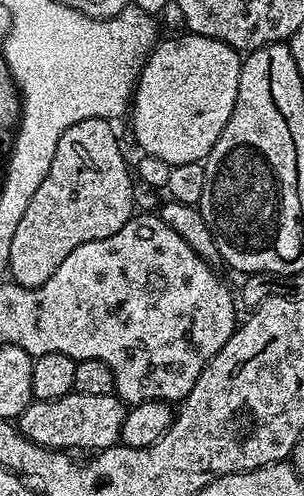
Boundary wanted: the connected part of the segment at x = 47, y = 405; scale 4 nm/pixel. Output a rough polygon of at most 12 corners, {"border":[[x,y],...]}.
{"border":[[114,393],[35,399],[17,426],[53,451],[120,442],[128,404]]}

